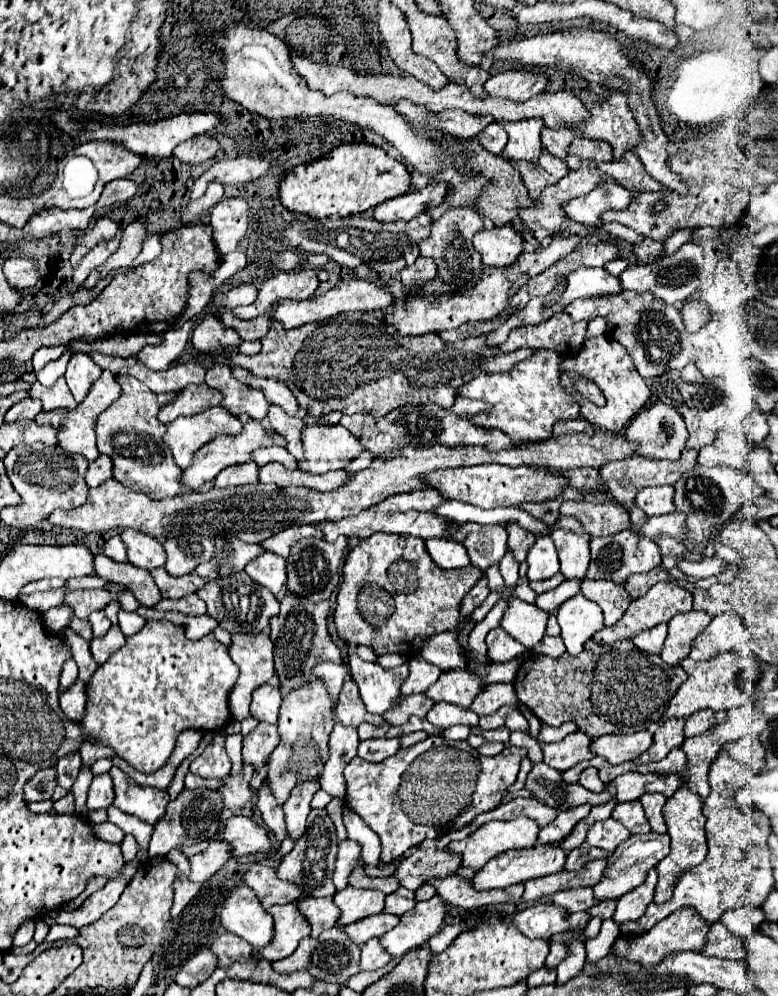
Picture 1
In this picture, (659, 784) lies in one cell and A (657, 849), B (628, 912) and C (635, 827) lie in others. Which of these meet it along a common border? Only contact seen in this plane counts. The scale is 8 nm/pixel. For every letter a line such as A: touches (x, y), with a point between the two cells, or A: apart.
A: apart
B: apart
C: touches (628, 801)

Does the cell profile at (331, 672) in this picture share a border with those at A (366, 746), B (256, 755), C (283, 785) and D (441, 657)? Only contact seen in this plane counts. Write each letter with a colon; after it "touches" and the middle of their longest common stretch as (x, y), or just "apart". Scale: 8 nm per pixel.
A: apart
B: apart
C: touches (326, 687)
D: apart

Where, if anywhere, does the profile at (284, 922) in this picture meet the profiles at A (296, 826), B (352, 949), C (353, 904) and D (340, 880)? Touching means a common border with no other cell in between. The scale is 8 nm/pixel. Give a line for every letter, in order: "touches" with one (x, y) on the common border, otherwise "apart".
A: apart
B: touches (292, 952)
C: apart
D: apart

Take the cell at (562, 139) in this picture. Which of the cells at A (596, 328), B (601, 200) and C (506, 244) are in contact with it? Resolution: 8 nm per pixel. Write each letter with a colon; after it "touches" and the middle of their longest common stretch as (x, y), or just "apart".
A: apart
B: apart
C: apart

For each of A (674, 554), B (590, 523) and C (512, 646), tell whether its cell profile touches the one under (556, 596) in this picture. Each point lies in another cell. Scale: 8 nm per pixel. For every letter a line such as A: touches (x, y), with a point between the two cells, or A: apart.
A: apart
B: apart
C: apart

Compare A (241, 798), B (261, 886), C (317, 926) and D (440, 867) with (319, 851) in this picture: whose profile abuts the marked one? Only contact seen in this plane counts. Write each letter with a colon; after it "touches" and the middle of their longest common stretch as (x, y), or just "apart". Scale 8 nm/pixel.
A: apart
B: touches (290, 880)
C: touches (318, 896)
D: apart

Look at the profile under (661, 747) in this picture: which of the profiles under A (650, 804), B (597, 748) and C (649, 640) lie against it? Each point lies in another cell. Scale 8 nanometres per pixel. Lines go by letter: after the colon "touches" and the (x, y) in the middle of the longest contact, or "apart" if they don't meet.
A: apart
B: touches (647, 747)
C: apart

